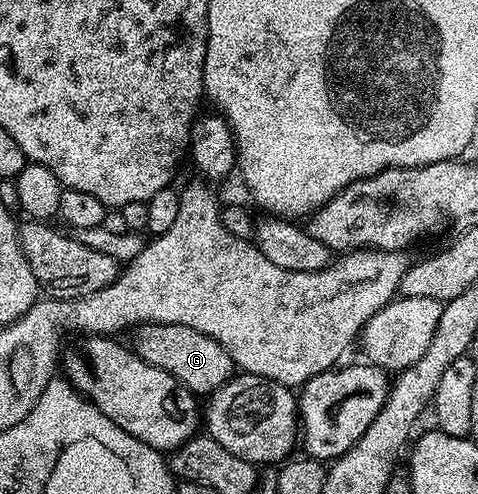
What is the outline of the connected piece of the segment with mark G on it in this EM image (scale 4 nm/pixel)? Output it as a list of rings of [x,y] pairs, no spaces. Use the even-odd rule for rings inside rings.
[[[145,322],[135,327],[131,334],[130,349],[143,362],[154,364],[154,368],[162,368],[162,372],[170,372],[170,376],[177,378],[197,396],[210,396],[234,376],[230,352],[226,352],[218,340],[210,340],[210,336],[194,332],[194,328],[186,328],[186,324]]]

